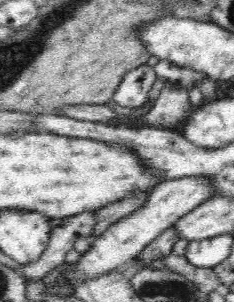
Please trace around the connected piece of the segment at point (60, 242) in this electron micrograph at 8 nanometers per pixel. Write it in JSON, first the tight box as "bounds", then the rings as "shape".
{"bounds":[19,212,98,280],"shape":[[[85,212],[65,218],[50,219],[50,239],[37,263],[21,265],[19,272],[24,280],[42,280],[55,267],[65,262],[67,252],[74,248],[79,239],[93,235],[97,226],[98,212]]]}

